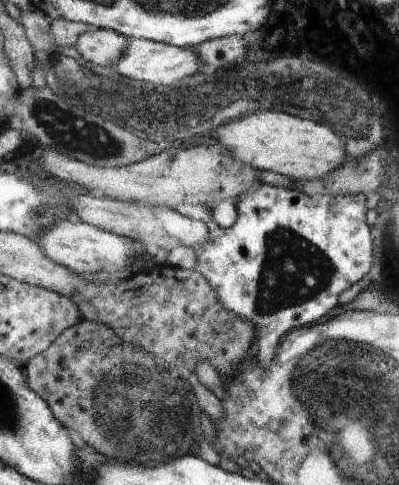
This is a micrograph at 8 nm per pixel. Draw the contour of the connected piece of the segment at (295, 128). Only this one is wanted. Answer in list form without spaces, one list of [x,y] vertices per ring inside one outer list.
[[[279,111],[253,112],[213,130],[213,138],[231,150],[241,164],[259,171],[271,171],[293,181],[315,180],[337,172],[346,157],[345,140],[325,124]]]

